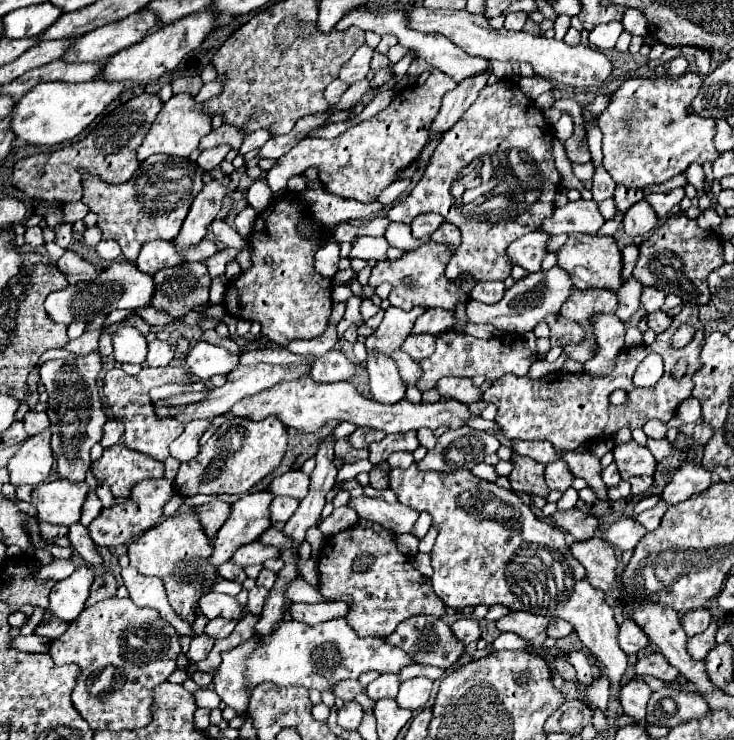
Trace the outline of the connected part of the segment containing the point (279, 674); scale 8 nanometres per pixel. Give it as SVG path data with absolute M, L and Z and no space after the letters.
M333 618L329 622L321 622L315 626L297 622L297 620L281 620L267 636L253 636L241 646L221 652L221 666L213 674L215 692L221 696L221 702L229 708L233 708L237 714L245 714L249 706L249 698L255 686L263 682L271 682L275 686L303 686L307 690L319 690L319 692L333 692L333 688L343 680L359 680L363 672L377 670L377 672L397 672L401 666L411 664L413 660L401 650L391 644L387 644L383 638L359 638L345 618Z

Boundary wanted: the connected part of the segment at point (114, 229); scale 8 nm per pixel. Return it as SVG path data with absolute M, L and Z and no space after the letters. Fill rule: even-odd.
M151 156L149 160L145 160L141 166L141 174L141 178L133 178L123 184L109 184L91 174L83 178L83 204L87 204L89 210L97 214L97 228L103 232L103 240L117 240L127 260L135 260L139 248L149 240L173 240L181 230L193 198L203 186L203 170L197 164L193 172L191 162L177 162L167 156ZM159 168L163 172L157 172ZM151 172L155 172L153 178L149 176ZM143 180L147 180L147 184L143 190L139 190Z

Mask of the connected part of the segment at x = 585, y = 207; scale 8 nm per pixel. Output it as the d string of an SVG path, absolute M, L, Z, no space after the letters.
M577 200L577 202L569 202L561 208L555 208L553 216L547 218L545 226L541 226L541 230L549 232L549 234L573 234L573 232L581 232L581 234L595 234L601 226L603 226L605 218L599 212L599 206L595 200Z

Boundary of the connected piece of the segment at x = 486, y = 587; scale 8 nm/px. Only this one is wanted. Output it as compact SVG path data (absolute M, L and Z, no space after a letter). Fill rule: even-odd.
M411 464L407 470L393 468L389 474L389 486L397 494L397 500L419 512L427 510L435 518L433 522L439 528L439 536L431 552L431 580L435 594L451 608L465 608L477 604L505 604L509 610L529 610L533 614L559 616L567 620L577 630L581 642L589 648L599 672L609 678L611 696L619 700L621 678L627 670L627 656L619 648L619 626L615 622L613 608L605 602L605 594L587 582L585 568L581 566L581 562L575 560L575 556L567 548L563 532L557 530L557 526L539 520L531 512L531 508L521 504L521 500L511 490L501 490L505 496L501 498L501 502L513 508L513 518L485 518L481 508L477 508L477 502L481 500L475 496L475 492L479 492L479 484L481 478L473 476L473 472L469 470L421 472L417 464ZM491 546L493 558L497 558L497 562L515 562L515 568L495 568L495 560L491 566ZM541 546L559 554L541 552L539 570L525 570L533 566L531 558L535 554L535 548Z

